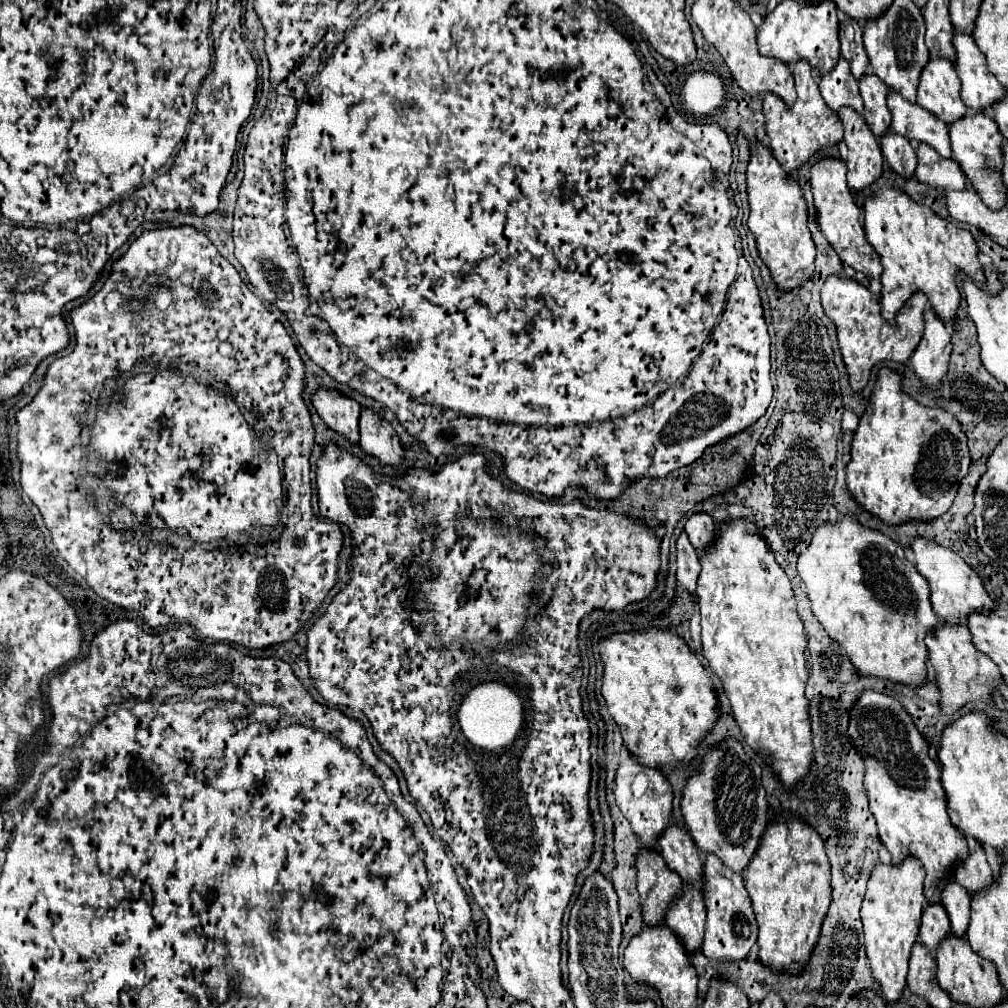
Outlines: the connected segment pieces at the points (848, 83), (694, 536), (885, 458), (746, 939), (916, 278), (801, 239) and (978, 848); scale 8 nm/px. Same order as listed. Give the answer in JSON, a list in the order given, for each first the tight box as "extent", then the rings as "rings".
[{"extent":[819,57,863,113],"rings":[[[839,57],[837,67],[833,67],[831,71],[827,71],[821,77],[819,89],[821,89],[821,95],[823,95],[825,103],[833,111],[849,105],[849,107],[853,107],[861,113],[863,99],[861,99],[861,93],[859,93],[859,87],[857,87],[857,79],[853,77],[845,57]]]},{"extent":[685,513,715,553],"rings":[[[707,513],[691,515],[685,523],[685,533],[689,535],[689,541],[693,543],[697,553],[701,553],[713,541],[713,535],[715,535],[713,517]]]},{"extent":[847,367,971,525],"rings":[[[881,367],[875,383],[875,391],[867,403],[859,427],[853,433],[851,461],[847,463],[847,487],[853,497],[873,515],[885,523],[899,525],[911,519],[935,519],[943,515],[955,501],[961,479],[971,465],[967,435],[963,433],[957,417],[941,407],[925,407],[903,391],[903,375],[895,369]]]},{"extent":[703,853,757,961],"rings":[[[713,853],[705,857],[703,877],[705,877],[703,899],[705,899],[705,909],[707,909],[703,953],[709,959],[719,959],[719,961],[737,961],[737,959],[747,957],[749,949],[757,941],[757,921],[755,921],[751,899],[743,885],[743,877],[731,867],[727,867]]]},{"extent":[863,187,985,323],"rings":[[[883,187],[867,197],[863,205],[863,217],[867,239],[875,247],[883,265],[881,307],[885,319],[895,323],[895,311],[903,307],[911,293],[923,291],[929,297],[935,313],[943,321],[953,323],[961,301],[955,283],[957,271],[973,277],[979,285],[985,281],[983,269],[977,261],[977,243],[971,231],[955,225],[953,221],[945,221],[933,209],[913,201],[903,189],[897,187]]]},{"extent":[747,143,815,291],"rings":[[[761,143],[751,145],[751,161],[747,167],[747,193],[751,207],[747,225],[757,239],[759,257],[769,267],[771,277],[779,285],[779,289],[789,291],[801,287],[815,271],[815,243],[807,227],[807,201],[803,197],[799,181],[791,179],[781,169],[771,149]]]},{"extent":[955,841,991,893],"rings":[[[971,841],[971,851],[969,851],[969,857],[959,861],[955,865],[955,879],[957,883],[961,883],[963,887],[967,887],[967,891],[977,893],[981,887],[987,887],[991,883],[991,867],[987,863],[987,857],[985,857],[985,849],[979,841]]]}]

